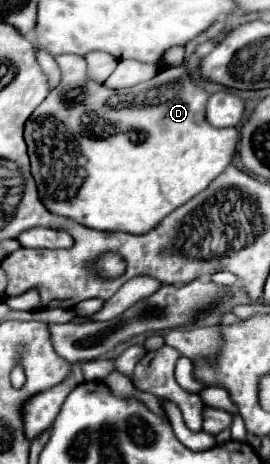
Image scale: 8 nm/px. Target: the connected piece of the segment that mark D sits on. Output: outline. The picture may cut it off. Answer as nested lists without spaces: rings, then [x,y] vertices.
[[[210,28],[206,34],[202,34],[194,42],[190,42],[186,46],[186,56],[184,56],[184,48],[170,48],[166,52],[162,64],[164,66],[174,66],[174,68],[162,70],[152,80],[136,84],[132,88],[124,88],[124,90],[110,90],[104,84],[90,80],[86,60],[82,56],[56,56],[56,62],[62,70],[62,82],[58,84],[58,90],[62,92],[62,110],[34,110],[32,116],[28,118],[26,130],[24,130],[24,138],[26,138],[26,144],[28,144],[28,156],[30,156],[30,162],[32,162],[32,176],[38,184],[38,194],[40,194],[42,202],[46,202],[46,208],[52,214],[62,214],[66,218],[74,218],[76,222],[82,222],[84,226],[90,226],[90,228],[96,228],[96,230],[122,230],[122,232],[130,232],[130,234],[144,234],[148,230],[152,230],[154,226],[158,226],[158,222],[162,218],[166,218],[172,210],[176,210],[178,206],[186,204],[186,200],[200,194],[216,176],[220,176],[224,172],[224,168],[234,158],[234,152],[236,152],[236,146],[238,146],[238,140],[240,140],[240,132],[238,132],[238,128],[214,128],[206,122],[204,110],[206,110],[206,102],[208,102],[210,94],[194,84],[194,80],[190,78],[188,68],[186,68],[188,58],[196,50],[196,46],[200,42],[204,42],[206,38],[212,38],[216,34],[220,34],[220,28]]]

